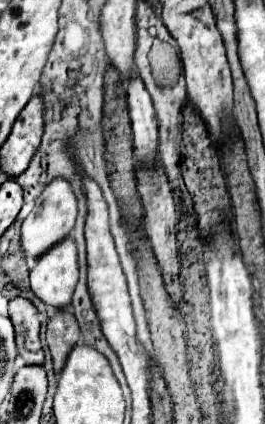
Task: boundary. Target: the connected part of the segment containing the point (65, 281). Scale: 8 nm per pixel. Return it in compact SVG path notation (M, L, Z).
M67 237L67 241L61 241L59 245L55 245L55 249L47 253L47 257L39 257L39 261L35 261L35 267L31 269L31 291L43 303L55 309L67 309L71 305L71 297L73 297L77 279L79 279L79 271L77 271L75 243L71 241L71 237Z

